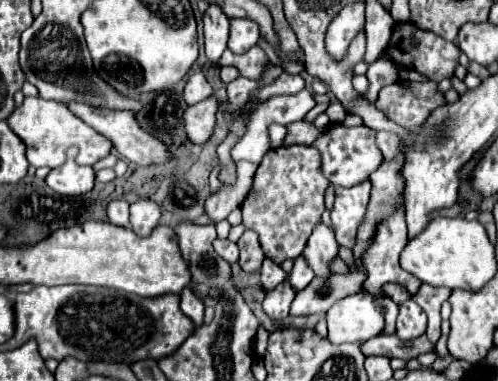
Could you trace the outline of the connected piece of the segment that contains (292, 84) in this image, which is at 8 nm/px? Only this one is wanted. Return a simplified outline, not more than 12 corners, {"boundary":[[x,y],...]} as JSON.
{"boundary":[[283,72],[271,86],[261,90],[265,102],[277,94],[297,94],[305,88],[301,76]]}

